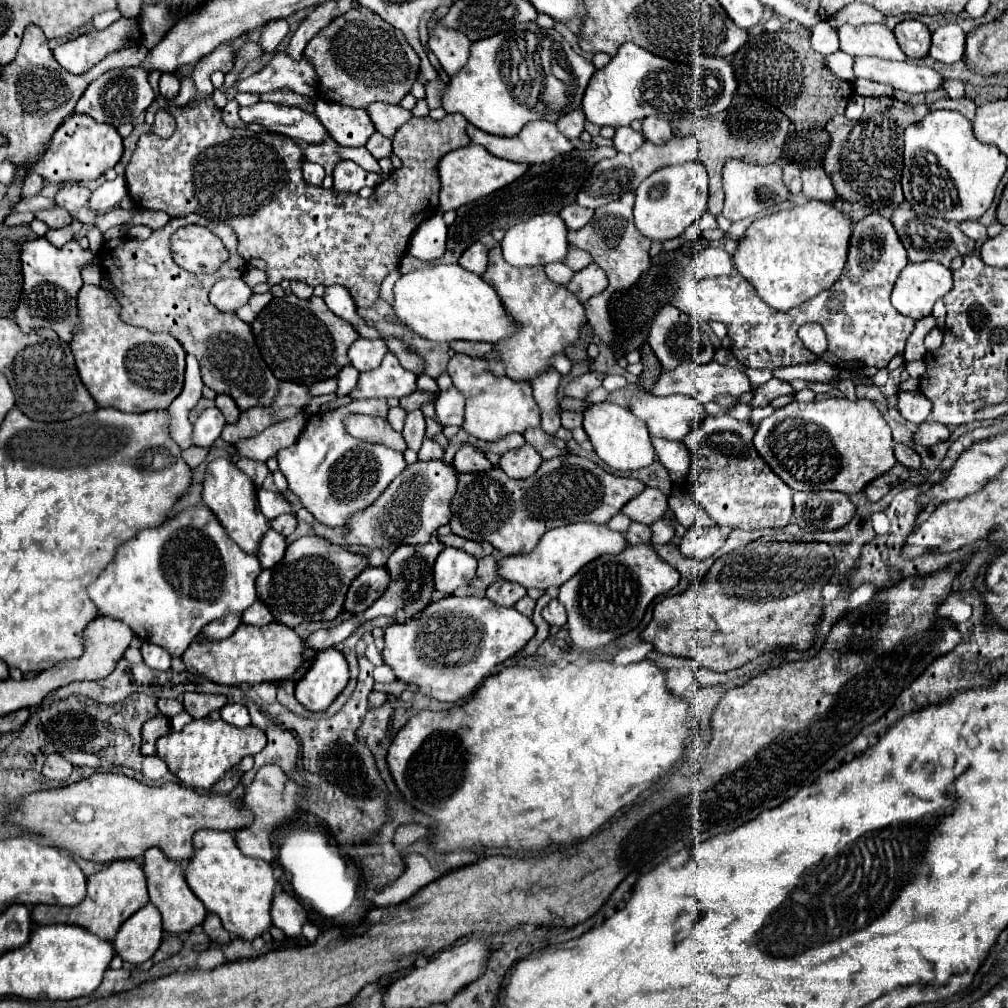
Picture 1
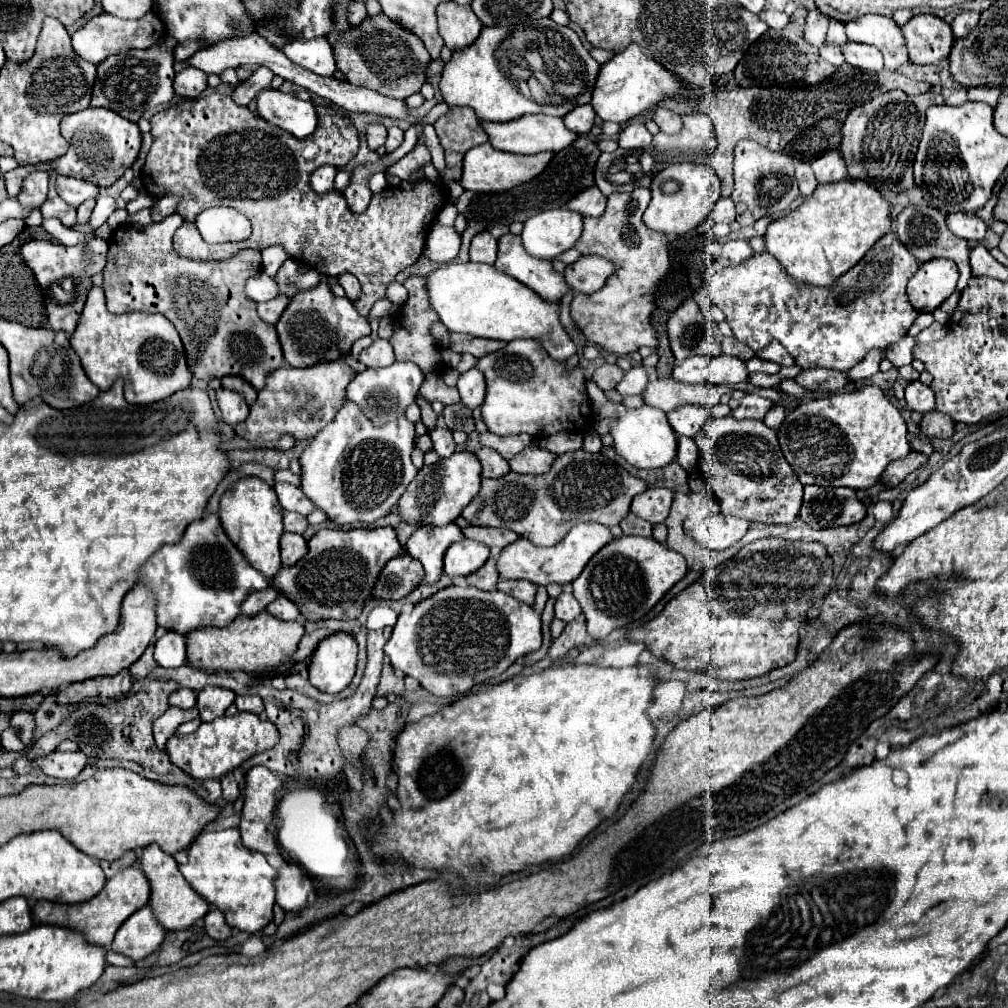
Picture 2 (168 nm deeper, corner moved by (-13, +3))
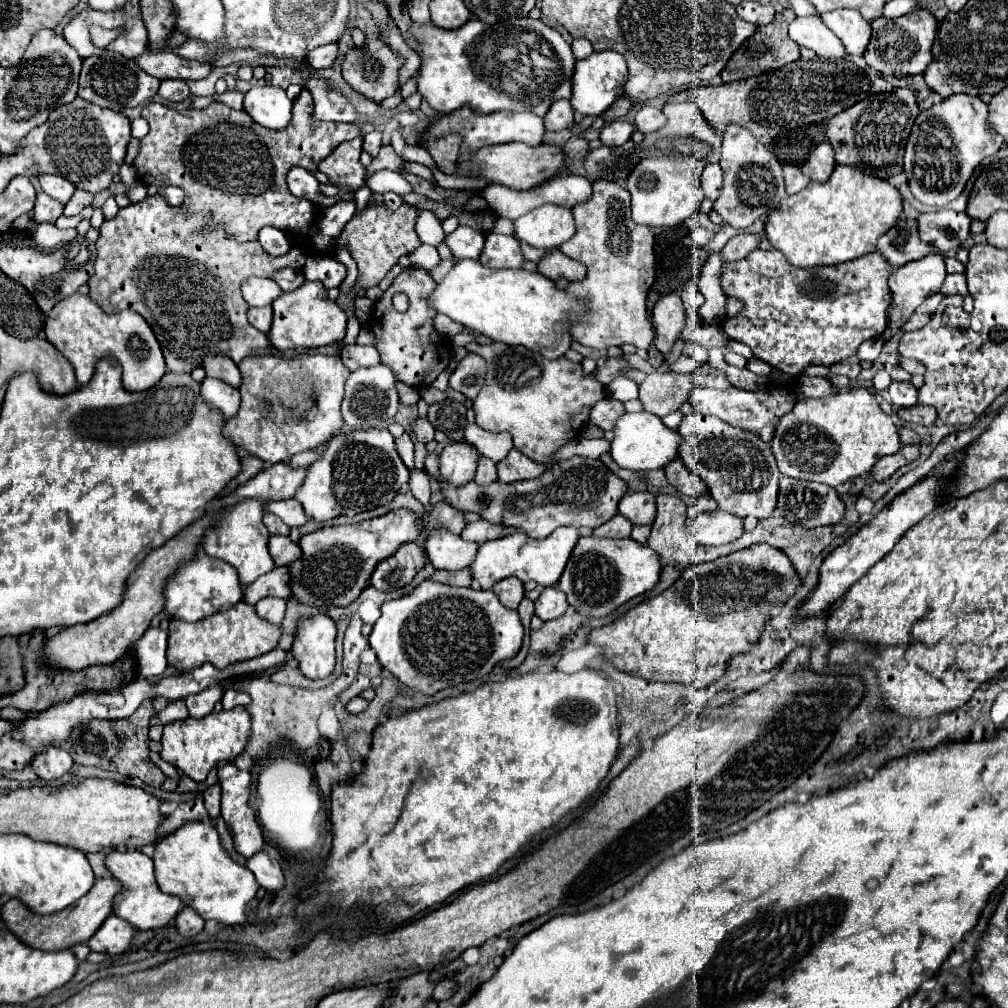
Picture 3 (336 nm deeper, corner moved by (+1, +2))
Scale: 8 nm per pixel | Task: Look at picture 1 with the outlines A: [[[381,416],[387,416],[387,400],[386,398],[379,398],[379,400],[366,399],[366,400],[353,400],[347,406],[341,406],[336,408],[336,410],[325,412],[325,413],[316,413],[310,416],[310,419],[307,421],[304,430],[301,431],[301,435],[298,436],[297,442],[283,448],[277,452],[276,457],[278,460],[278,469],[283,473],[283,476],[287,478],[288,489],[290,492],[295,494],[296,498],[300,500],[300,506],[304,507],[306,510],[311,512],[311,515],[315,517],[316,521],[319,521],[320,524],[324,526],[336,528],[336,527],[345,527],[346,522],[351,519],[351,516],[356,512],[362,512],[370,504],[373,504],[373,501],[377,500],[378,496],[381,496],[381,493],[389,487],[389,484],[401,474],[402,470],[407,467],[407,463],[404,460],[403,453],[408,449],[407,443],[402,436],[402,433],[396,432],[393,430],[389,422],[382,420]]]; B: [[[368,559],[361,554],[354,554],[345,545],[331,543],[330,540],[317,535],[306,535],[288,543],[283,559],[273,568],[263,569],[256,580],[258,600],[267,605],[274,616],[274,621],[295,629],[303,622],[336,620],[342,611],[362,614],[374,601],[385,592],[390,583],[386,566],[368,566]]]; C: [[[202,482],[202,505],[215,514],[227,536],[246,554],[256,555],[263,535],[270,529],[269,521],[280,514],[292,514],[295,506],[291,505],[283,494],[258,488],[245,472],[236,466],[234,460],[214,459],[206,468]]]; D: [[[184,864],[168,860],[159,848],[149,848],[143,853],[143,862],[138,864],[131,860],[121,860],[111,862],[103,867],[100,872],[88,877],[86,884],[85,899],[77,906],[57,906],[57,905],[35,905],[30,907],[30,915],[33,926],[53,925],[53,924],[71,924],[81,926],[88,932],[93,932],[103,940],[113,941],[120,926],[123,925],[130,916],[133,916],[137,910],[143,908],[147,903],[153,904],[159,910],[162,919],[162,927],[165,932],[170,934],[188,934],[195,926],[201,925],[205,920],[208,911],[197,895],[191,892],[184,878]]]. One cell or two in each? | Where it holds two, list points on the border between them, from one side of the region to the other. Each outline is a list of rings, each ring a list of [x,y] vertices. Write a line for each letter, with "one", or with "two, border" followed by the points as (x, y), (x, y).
A: two, border (380, 418), (350, 413), (343, 419), (344, 429), (362, 440), (379, 442), (402, 453)
B: two, border (367, 565), (350, 583), (344, 597), (344, 610)
C: two, border (259, 488), (256, 491), (257, 506), (268, 521)
D: two, border (142, 864), (141, 867), (145, 872), (146, 889), (150, 902)

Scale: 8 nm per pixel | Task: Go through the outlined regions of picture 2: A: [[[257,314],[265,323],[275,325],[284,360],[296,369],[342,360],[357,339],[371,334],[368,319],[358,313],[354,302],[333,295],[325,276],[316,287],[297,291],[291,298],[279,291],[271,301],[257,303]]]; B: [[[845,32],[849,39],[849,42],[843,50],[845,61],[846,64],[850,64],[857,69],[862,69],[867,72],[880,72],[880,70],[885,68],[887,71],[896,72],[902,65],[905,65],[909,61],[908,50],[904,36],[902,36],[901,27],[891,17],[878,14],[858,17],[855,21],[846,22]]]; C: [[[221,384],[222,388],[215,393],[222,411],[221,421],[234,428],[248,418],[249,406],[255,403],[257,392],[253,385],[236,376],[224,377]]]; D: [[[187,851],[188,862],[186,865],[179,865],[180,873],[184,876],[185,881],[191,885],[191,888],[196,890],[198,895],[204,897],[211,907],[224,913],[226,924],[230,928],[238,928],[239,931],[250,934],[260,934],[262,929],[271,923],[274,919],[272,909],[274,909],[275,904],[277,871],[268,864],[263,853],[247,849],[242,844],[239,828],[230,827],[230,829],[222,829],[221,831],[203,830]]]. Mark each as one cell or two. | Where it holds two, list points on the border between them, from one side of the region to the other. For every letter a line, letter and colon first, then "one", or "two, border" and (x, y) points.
A: two, border (290, 298), (282, 311), (275, 324)
B: two, border (849, 42), (862, 42), (876, 47), (881, 53), (885, 67)
C: two, border (222, 388), (228, 388), (240, 394), (248, 406)
D: one

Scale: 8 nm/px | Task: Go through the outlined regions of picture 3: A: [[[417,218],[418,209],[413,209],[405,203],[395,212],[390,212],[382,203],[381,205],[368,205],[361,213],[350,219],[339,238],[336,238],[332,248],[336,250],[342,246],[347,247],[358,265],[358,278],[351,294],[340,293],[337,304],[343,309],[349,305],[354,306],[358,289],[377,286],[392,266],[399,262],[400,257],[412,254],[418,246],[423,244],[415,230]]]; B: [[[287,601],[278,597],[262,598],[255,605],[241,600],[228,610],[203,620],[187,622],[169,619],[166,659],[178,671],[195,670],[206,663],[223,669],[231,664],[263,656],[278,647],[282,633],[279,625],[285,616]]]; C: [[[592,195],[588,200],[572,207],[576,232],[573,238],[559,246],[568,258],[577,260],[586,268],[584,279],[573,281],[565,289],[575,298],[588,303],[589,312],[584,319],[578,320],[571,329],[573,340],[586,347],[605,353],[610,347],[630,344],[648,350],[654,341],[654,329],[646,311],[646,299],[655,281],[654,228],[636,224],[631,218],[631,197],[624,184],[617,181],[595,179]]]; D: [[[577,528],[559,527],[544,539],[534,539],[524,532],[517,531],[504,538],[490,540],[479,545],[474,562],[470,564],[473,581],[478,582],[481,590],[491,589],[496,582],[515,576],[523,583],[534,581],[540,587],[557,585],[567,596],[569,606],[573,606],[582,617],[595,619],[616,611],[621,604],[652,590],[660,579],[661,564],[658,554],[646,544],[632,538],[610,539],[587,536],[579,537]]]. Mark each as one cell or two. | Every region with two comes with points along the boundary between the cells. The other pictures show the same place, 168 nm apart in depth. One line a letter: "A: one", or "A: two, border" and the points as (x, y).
A: one
B: two, border (254, 605), (255, 611), (264, 620), (278, 625)
C: one
D: two, border (579, 537), (559, 575), (557, 584)

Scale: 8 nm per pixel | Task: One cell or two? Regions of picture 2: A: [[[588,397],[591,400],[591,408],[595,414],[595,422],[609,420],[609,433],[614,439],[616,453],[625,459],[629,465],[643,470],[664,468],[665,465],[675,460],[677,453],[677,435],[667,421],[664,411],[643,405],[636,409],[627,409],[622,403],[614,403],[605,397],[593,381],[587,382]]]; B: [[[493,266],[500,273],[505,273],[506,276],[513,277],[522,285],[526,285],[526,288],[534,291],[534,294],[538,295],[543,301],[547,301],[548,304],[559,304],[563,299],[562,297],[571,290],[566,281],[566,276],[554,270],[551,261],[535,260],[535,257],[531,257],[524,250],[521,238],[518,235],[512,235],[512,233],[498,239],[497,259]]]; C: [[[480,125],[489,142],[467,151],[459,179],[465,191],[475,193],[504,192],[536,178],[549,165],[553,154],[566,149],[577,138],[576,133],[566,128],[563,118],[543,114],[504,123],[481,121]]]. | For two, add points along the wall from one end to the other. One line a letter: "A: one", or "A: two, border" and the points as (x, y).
A: one
B: one
C: two, border (489, 141), (497, 150), (506, 150), (519, 154), (535, 154), (545, 151), (553, 153)

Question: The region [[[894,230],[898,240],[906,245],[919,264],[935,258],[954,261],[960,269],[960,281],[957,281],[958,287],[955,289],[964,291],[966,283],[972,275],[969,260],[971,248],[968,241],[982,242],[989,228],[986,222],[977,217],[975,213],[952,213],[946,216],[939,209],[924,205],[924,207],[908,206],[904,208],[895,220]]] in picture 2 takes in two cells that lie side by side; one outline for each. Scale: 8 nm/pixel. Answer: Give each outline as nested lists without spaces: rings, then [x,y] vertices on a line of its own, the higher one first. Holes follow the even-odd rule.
[[[924,205],[924,207],[908,206],[896,218],[894,230],[898,240],[906,245],[910,254],[918,260],[919,264],[935,258],[946,258],[946,260],[954,261],[960,269],[960,281],[957,281],[958,287],[955,289],[960,289],[960,291],[966,289],[966,283],[972,275],[969,260],[970,245],[964,238],[950,232],[947,216],[939,209],[928,205]]]
[[[952,213],[947,216],[950,232],[967,241],[982,242],[989,228],[975,213]]]

